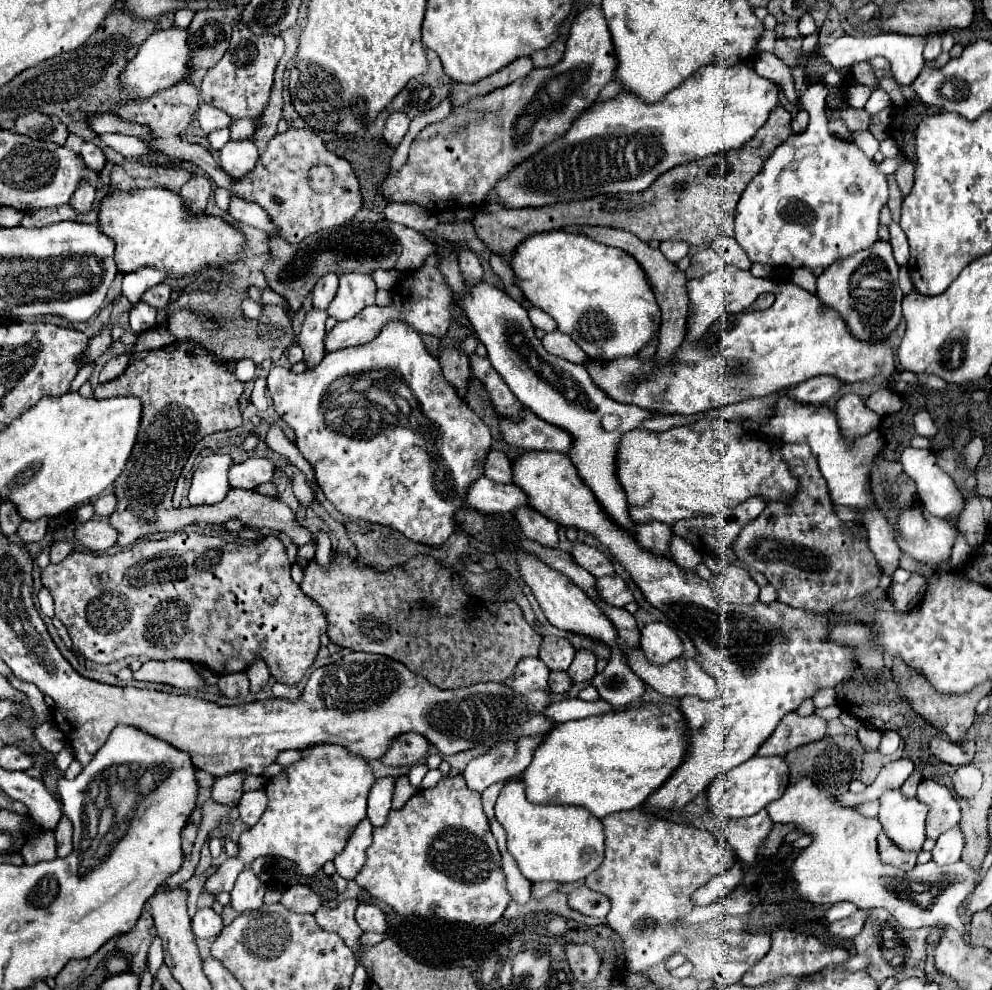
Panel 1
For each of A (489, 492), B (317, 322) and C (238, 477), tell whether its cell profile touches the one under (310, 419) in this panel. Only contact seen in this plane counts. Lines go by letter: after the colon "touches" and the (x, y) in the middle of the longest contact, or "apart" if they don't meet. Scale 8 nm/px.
A: touches (469, 488)
B: touches (318, 365)
C: apart

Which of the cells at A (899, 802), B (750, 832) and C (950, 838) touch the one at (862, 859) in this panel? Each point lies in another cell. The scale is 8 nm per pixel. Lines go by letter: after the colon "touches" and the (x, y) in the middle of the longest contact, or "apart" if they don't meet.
A: touches (880, 822)
B: touches (769, 816)
C: touches (944, 865)

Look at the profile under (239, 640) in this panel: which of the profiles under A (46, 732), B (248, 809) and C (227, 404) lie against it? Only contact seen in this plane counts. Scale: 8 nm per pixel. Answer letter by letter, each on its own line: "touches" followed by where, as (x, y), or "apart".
A: apart
B: apart
C: touches (179, 530)

